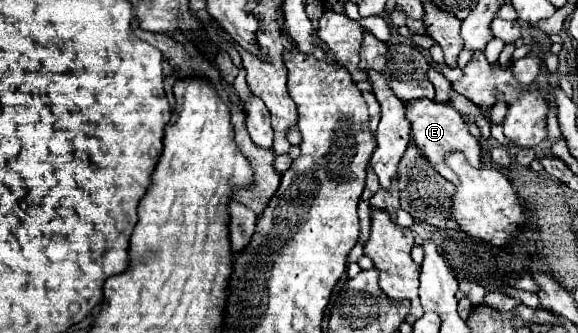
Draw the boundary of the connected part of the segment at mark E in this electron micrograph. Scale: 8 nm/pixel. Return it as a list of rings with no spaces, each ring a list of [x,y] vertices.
[[[413,99],[405,103],[405,113],[411,127],[411,141],[415,143],[415,147],[421,151],[421,155],[425,155],[431,163],[431,167],[445,177],[451,183],[457,183],[457,175],[443,163],[443,157],[447,151],[463,151],[467,161],[473,167],[481,167],[481,147],[479,141],[469,133],[461,113],[457,109],[453,109],[449,103],[435,103],[429,99]]]

